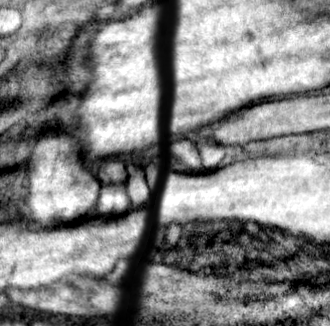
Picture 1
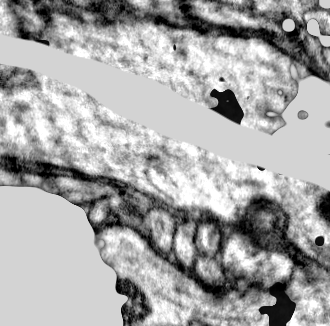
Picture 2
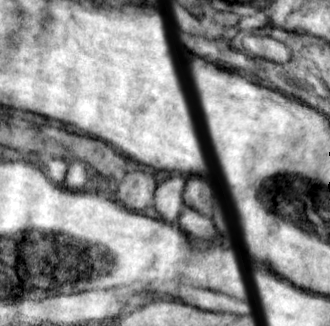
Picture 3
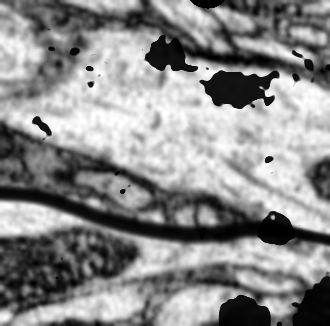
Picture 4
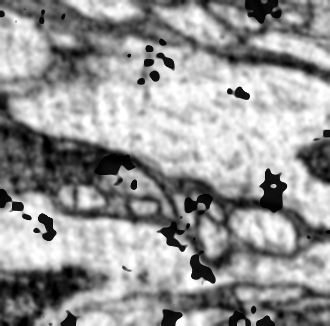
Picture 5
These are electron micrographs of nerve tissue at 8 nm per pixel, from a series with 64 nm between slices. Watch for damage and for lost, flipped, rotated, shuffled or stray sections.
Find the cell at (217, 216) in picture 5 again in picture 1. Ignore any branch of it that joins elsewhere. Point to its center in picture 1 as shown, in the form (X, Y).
(111, 171)

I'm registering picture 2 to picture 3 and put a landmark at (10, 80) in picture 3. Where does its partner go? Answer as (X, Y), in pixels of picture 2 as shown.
(25, 129)

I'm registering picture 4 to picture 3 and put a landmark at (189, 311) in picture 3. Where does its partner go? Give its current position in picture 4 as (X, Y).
(228, 290)

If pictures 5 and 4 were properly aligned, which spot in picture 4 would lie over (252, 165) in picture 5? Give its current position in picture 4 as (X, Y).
(261, 182)

